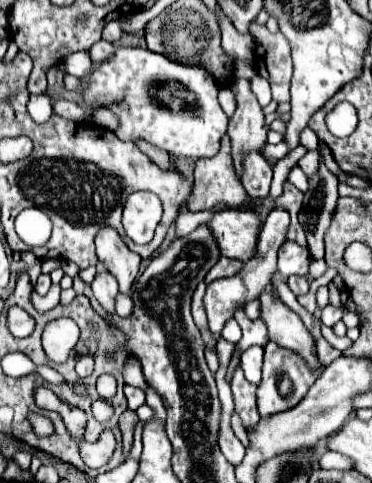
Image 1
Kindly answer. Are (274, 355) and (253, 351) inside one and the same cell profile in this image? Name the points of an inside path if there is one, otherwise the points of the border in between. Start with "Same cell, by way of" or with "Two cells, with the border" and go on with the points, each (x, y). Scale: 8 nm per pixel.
Two cells, with the border (257, 387), (259, 387), (259, 384), (261, 383), (263, 376), (263, 358), (265, 354), (264, 347)

